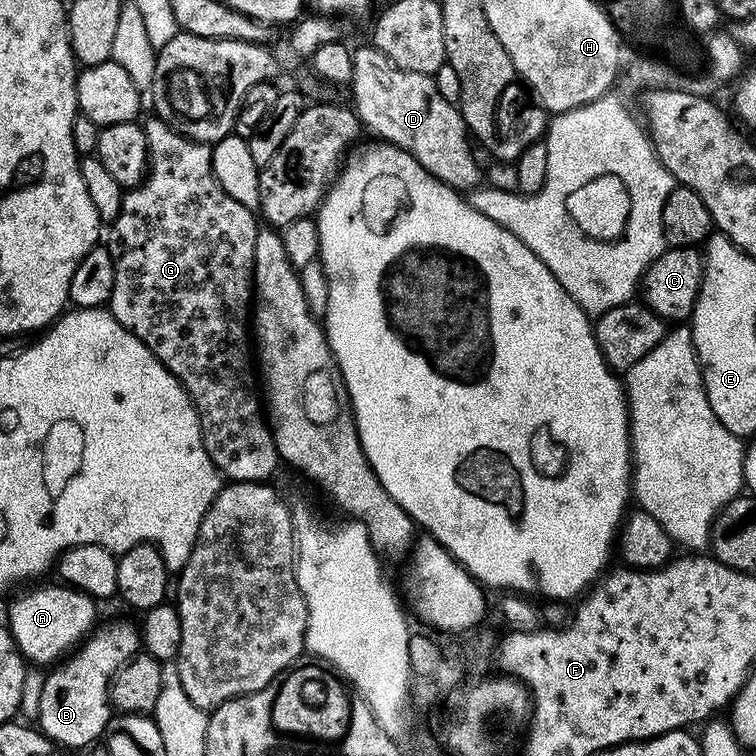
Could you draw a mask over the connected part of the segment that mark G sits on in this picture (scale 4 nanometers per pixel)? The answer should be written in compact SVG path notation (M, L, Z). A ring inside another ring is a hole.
M149 118L142 127L148 143L148 174L141 184L125 191L122 210L110 224L116 243L110 248L114 262L110 311L178 378L196 408L206 454L210 454L221 477L232 482L263 484L273 479L271 476L282 461L262 407L250 343L257 213L222 190L214 174L209 145L178 134L164 120Z

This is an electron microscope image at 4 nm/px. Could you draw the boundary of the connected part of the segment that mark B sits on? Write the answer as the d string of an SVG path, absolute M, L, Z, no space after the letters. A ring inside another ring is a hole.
M128 620L102 624L93 627L79 647L49 671L53 672L40 688L40 701L36 704L36 716L40 719L38 728L53 745L87 749L105 735L109 720L114 716L110 703L112 680L116 671L141 651L141 629L136 624Z

